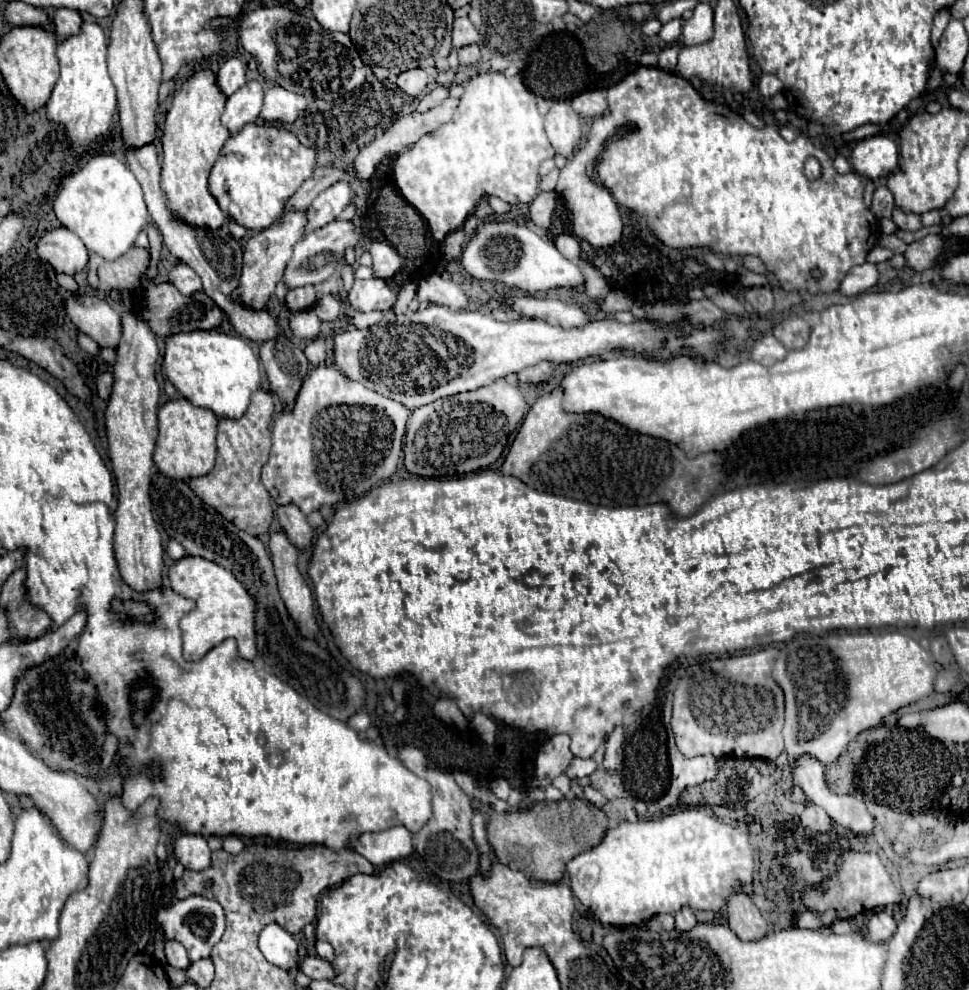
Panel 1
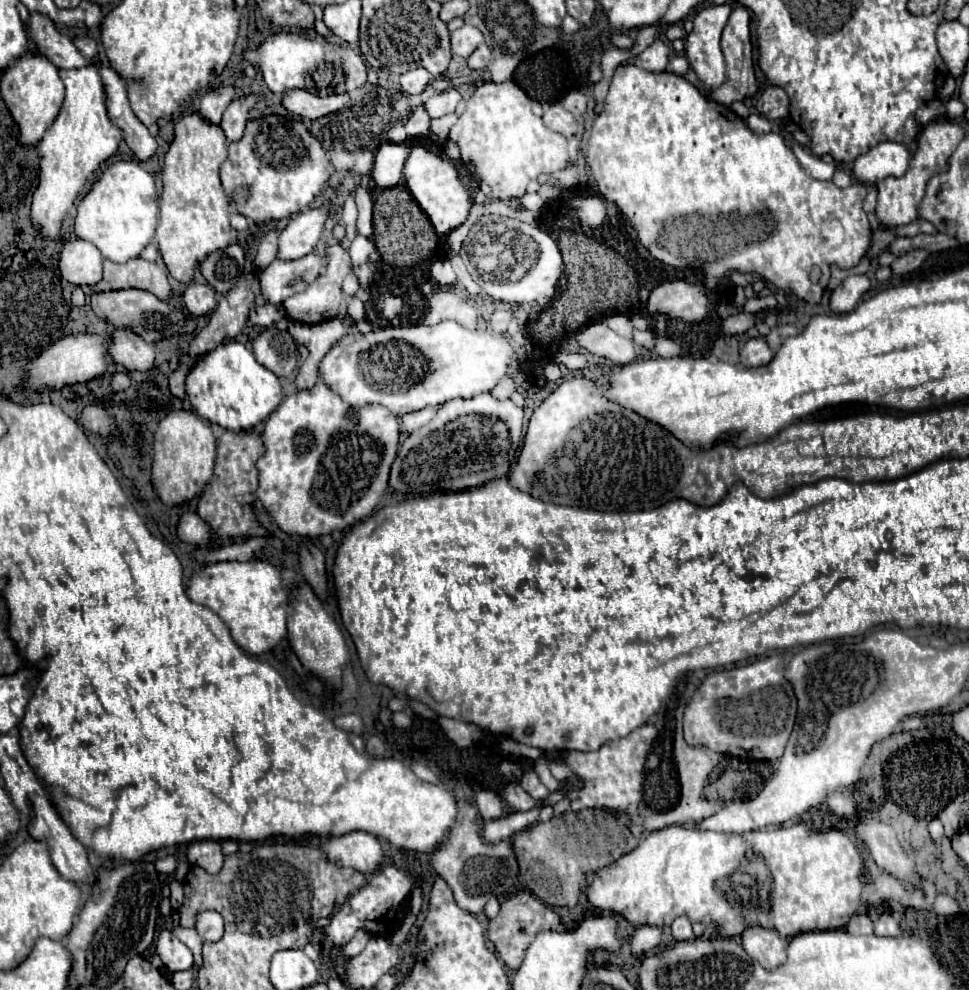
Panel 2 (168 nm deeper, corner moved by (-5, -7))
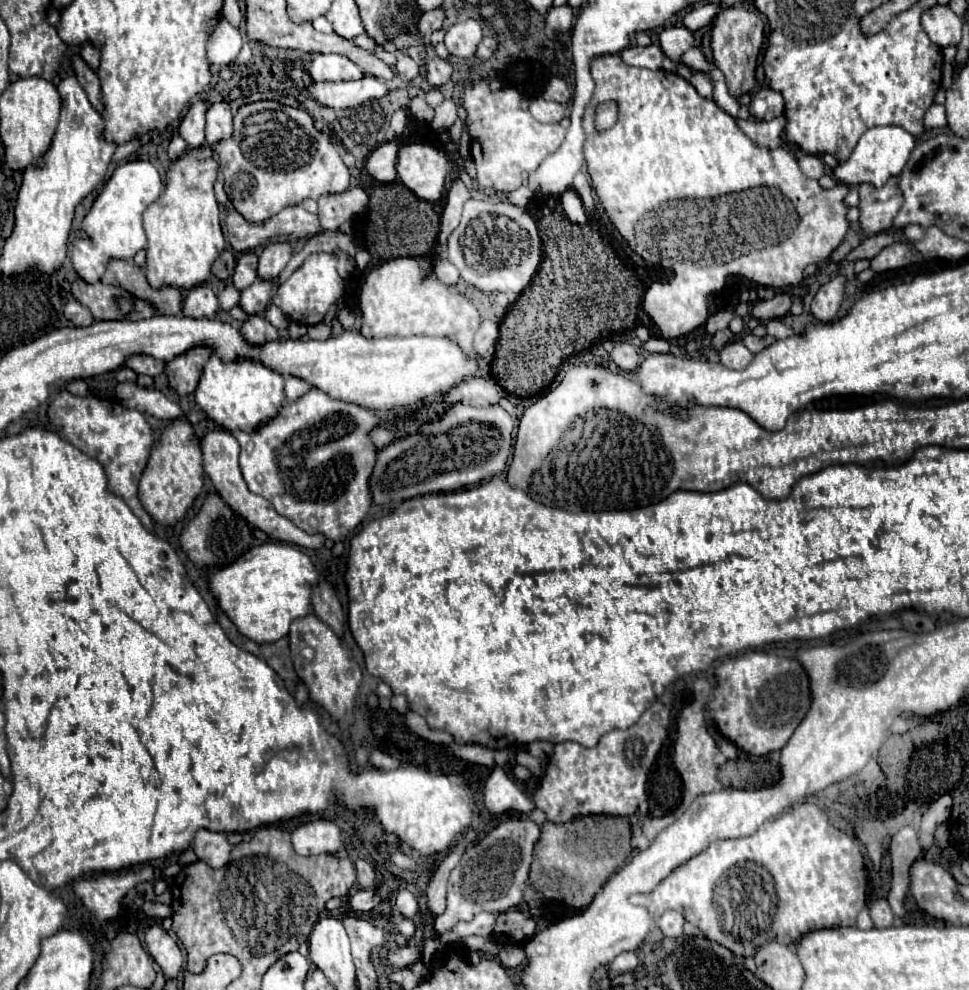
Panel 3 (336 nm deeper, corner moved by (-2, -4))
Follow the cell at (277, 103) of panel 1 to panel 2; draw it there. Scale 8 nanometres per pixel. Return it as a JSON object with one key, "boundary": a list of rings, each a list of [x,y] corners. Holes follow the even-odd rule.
{"boundary":[[[290,90],[282,98],[282,106],[292,114],[302,116],[304,120],[318,120],[326,114],[338,112],[348,100],[350,100],[348,94],[342,94],[342,96],[336,94],[336,96],[320,98],[320,96],[308,94],[304,90]]]}

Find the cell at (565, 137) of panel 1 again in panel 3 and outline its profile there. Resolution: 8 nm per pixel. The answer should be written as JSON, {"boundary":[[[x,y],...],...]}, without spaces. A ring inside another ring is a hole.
{"boundary":[[[535,99],[535,101],[531,101],[529,111],[541,123],[559,123],[567,115],[567,109],[561,103],[547,101],[547,99]]]}

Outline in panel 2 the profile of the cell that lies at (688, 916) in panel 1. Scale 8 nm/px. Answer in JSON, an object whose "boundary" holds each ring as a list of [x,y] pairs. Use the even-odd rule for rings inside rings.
{"boundary":[[[680,916],[680,918],[676,918],[676,920],[672,922],[672,936],[674,936],[676,940],[690,940],[690,938],[694,936],[692,924],[690,924],[690,920],[688,920],[686,916]]]}

